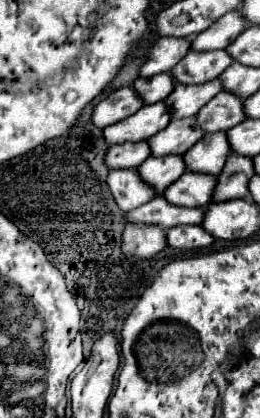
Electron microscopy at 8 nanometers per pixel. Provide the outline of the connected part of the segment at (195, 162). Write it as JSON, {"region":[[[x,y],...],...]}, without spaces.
{"region":[[[227,132],[205,134],[193,148],[185,152],[185,164],[191,172],[219,174],[231,156],[231,144],[227,140]]]}

